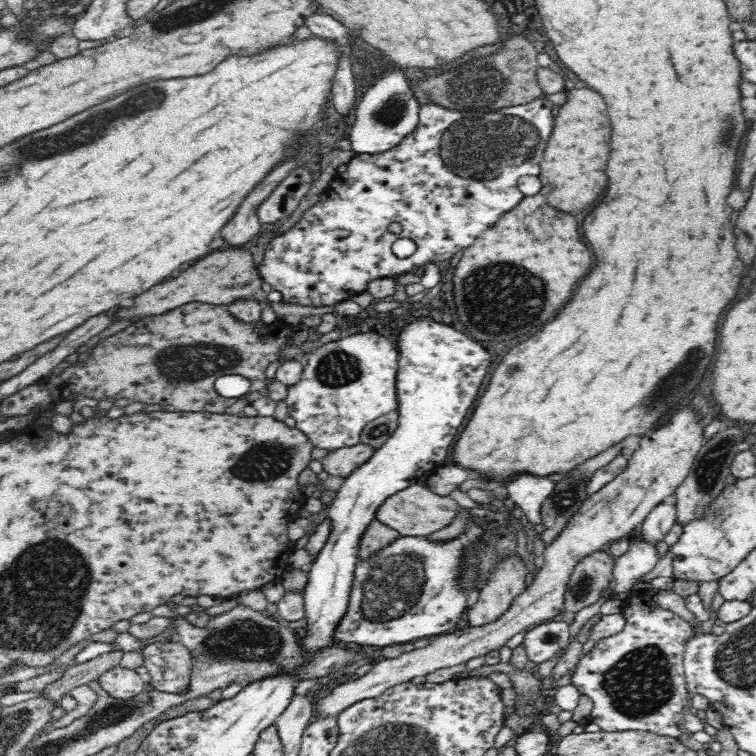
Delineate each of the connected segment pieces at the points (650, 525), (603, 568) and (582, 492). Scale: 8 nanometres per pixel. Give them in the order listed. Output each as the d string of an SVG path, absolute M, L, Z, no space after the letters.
M662 501L657 504L646 516L642 523L642 539L654 544L668 534L672 524L676 521L676 501Z
M598 550L578 562L564 596L564 611L577 613L594 604L601 591L613 583L615 557Z
M565 476L553 486L552 494L543 500L541 506L542 523L547 529L540 534L546 544L565 527L570 517L578 510L588 496L591 478L571 478Z

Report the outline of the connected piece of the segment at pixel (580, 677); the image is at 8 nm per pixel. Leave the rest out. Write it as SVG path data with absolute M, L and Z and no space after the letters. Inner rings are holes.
M633 587L622 600L620 613L625 620L624 628L614 636L598 640L596 646L577 662L572 684L592 701L593 706L584 720L596 723L606 732L648 731L678 738L682 733L678 724L684 718L691 696L685 680L684 652L688 640L696 636L696 627L675 612L662 608L648 593L648 587Z

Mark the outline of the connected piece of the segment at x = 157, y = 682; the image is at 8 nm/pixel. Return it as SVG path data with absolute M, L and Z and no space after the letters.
M159 641L146 645L141 652L148 669L147 682L162 692L184 692L190 684L191 656L179 641Z

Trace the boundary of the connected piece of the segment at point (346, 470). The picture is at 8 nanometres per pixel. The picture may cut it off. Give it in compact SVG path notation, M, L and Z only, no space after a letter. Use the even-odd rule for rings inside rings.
M362 442L356 446L344 447L335 451L322 459L324 470L332 477L348 477L362 464L366 464L374 456L377 448Z

